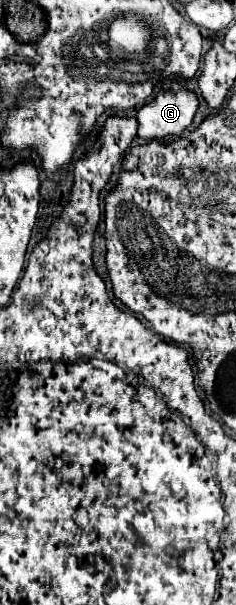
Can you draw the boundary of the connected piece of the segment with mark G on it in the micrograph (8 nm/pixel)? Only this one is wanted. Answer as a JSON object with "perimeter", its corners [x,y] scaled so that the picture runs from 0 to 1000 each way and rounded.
{"perimeter":[[[733,134],[716,147],[674,150],[648,167],[614,170],[581,183],[589,226],[682,230],[691,223],[767,223],[809,207],[843,164],[826,150],[792,147],[758,134]]]}

